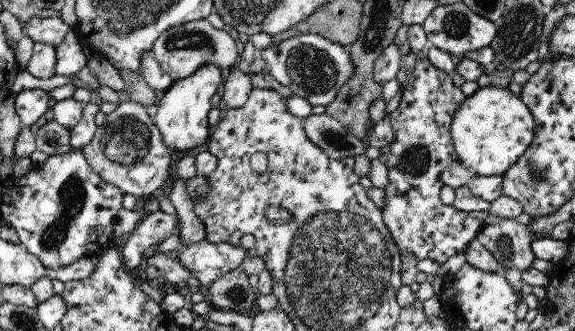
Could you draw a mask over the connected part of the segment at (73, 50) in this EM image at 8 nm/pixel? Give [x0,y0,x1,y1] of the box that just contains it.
[53,29,87,76]

